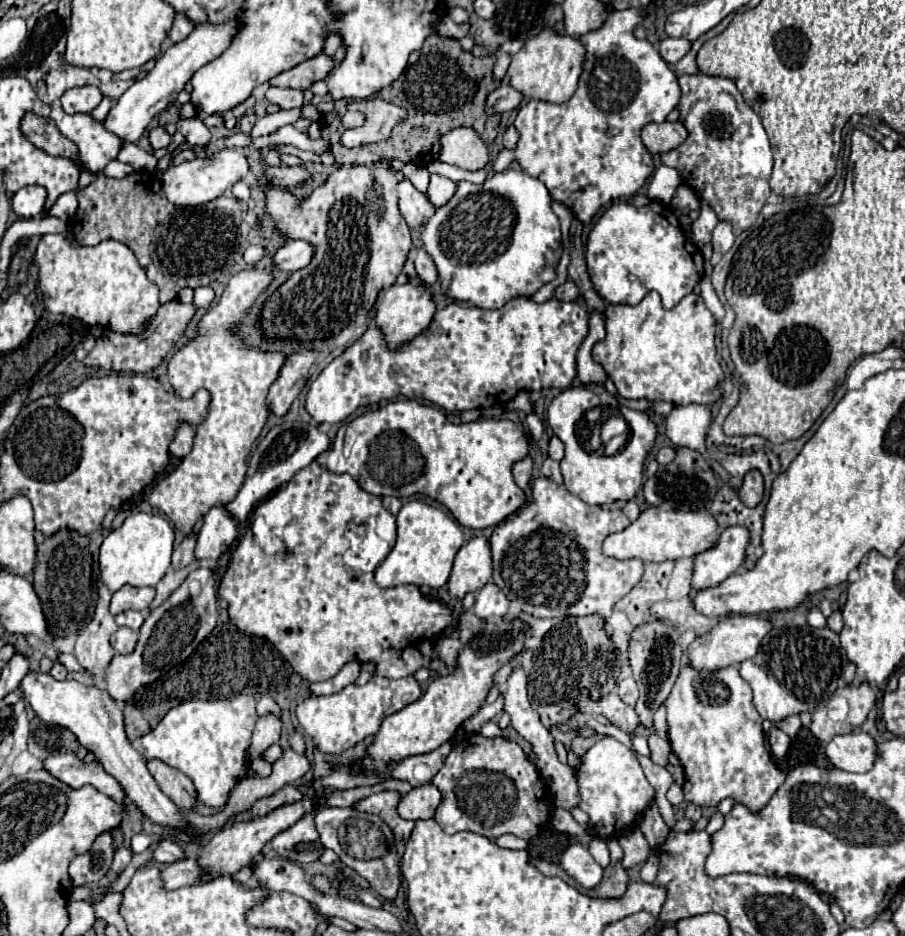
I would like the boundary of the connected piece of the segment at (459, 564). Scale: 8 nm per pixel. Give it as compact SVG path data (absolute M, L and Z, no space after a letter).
M484 536L472 538L464 544L454 560L448 580L448 592L454 598L464 598L466 592L480 590L492 578L492 550Z

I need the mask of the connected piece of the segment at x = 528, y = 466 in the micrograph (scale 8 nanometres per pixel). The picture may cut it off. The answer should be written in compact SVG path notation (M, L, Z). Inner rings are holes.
M526 456L522 460L518 460L512 468L512 474L514 474L514 482L516 486L520 488L528 488L530 480L532 480L532 458Z

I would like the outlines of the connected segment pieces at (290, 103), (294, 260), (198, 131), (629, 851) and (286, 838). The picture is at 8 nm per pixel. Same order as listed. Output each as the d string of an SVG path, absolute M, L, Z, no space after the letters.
M270 86L266 90L266 98L268 98L268 102L278 104L284 110L290 110L290 108L302 106L304 92L298 90L298 88L278 88L278 86Z
M292 240L286 246L282 246L276 256L274 256L274 264L280 270L286 272L296 272L300 268L306 268L310 264L310 260L314 258L314 244L306 242L306 240Z
M200 118L178 120L176 130L186 138L190 146L206 146L210 142L210 130L202 124Z
M638 828L632 830L630 834L622 836L620 846L624 850L624 858L622 858L622 868L624 870L634 868L636 864L644 864L648 860L650 852L652 852L646 838L644 838L644 834Z
M306 814L302 820L298 820L294 826L290 826L286 832L280 832L272 840L272 848L278 852L278 856L290 860L290 862L316 862L324 846L320 842L314 816Z

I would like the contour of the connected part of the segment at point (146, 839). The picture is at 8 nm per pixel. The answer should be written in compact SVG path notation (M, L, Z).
M140 832L140 834L134 834L134 836L132 836L132 852L134 852L134 854L144 852L150 844L152 844L152 838L150 838L148 834L144 834L144 832Z

